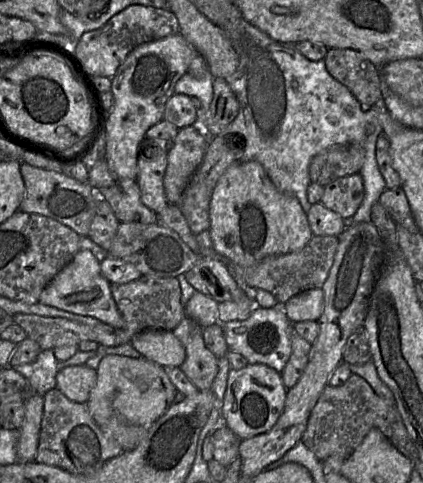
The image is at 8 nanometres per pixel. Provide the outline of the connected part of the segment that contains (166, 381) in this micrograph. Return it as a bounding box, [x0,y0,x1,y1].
[86,355,177,427]

